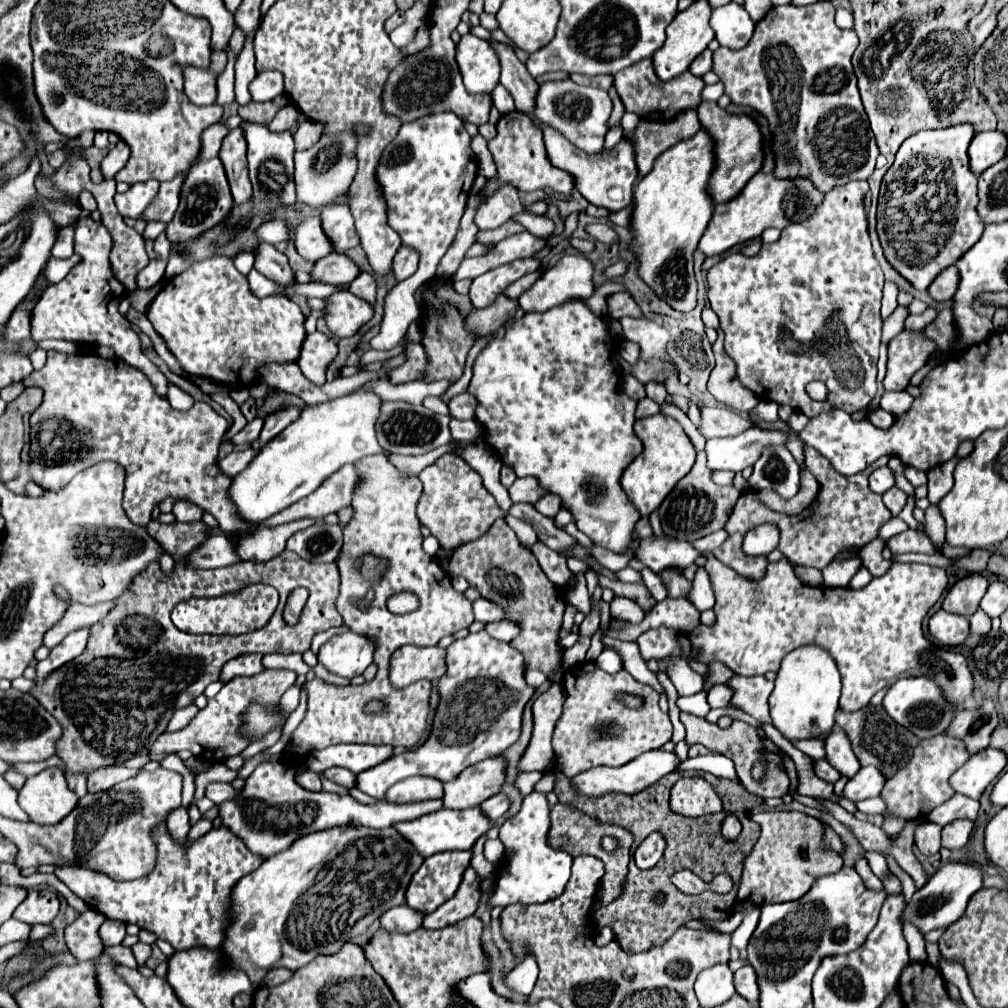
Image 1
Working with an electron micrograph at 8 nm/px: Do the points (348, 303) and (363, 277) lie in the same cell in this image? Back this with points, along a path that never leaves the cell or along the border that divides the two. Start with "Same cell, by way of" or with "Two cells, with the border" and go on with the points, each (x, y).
Two cells, with the border (347, 286), (350, 289), (350, 292), (352, 292), (352, 294), (360, 296), (360, 298), (367, 300), (368, 302), (370, 302), (370, 304), (373, 305)

